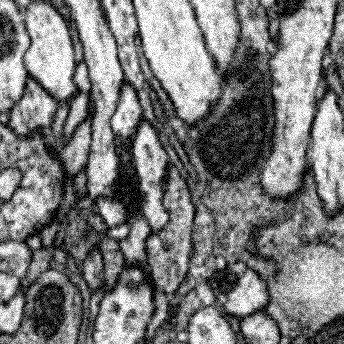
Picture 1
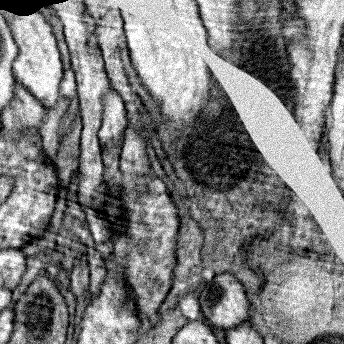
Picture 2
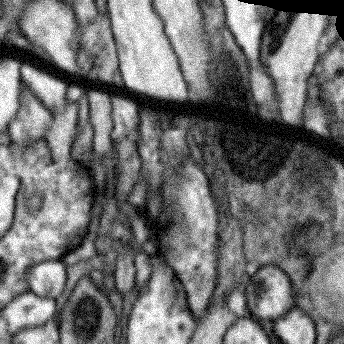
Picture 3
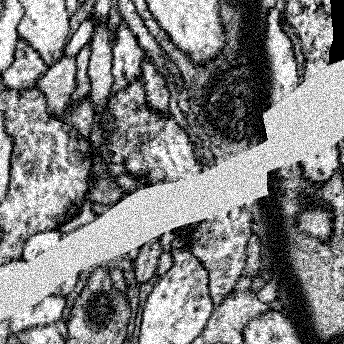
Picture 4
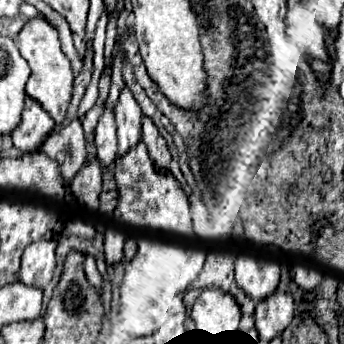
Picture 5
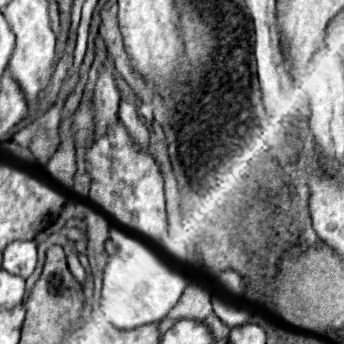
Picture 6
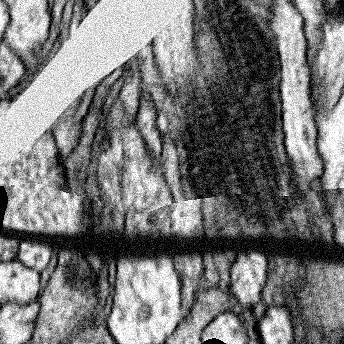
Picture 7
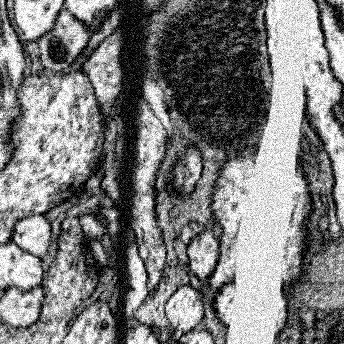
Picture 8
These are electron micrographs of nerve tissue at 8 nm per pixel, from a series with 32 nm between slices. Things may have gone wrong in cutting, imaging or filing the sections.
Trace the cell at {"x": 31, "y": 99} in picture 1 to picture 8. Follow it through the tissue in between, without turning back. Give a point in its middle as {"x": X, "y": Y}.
{"x": 60, "y": 48}

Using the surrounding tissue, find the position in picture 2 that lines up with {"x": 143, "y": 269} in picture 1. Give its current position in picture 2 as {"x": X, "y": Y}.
{"x": 125, "y": 287}

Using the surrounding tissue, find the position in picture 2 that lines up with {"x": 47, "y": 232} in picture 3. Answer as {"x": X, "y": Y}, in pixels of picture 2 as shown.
{"x": 13, "y": 219}

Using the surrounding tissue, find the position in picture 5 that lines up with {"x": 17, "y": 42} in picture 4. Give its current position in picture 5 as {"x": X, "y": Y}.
{"x": 26, "y": 103}

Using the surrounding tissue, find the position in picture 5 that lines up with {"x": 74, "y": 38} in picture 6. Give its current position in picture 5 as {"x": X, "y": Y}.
{"x": 90, "y": 55}

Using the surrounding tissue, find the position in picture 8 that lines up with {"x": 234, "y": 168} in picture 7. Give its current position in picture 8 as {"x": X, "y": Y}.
{"x": 224, "y": 98}

